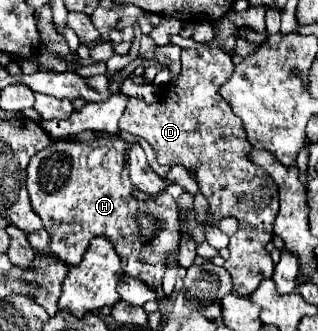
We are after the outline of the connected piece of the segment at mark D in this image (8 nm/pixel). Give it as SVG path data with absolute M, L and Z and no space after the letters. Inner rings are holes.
M196 44L192 48L184 48L182 50L182 72L180 72L178 82L160 86L154 102L146 102L144 98L128 98L128 106L126 106L118 126L120 126L120 130L130 132L130 134L140 136L146 142L150 142L150 146L156 152L158 164L164 164L164 166L180 164L196 178L200 192L208 200L208 214L206 214L204 230L208 230L212 224L218 224L218 220L222 220L224 216L234 216L238 220L238 234L242 232L242 268L226 266L230 276L232 278L258 278L258 276L270 278L272 270L266 270L264 266L254 266L254 260L264 262L264 258L266 258L266 252L262 252L262 250L272 240L274 218L278 214L278 188L274 186L270 176L266 176L254 164L250 164L250 160L246 158L246 154L250 150L250 142L246 140L242 122L230 112L230 106L218 94L218 86L224 84L232 76L232 72L234 72L232 58L220 46L212 48L210 44Z

